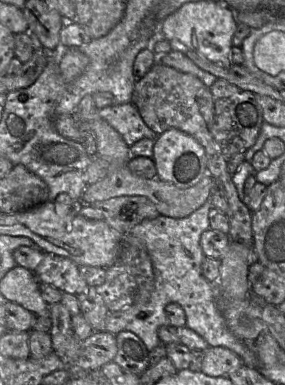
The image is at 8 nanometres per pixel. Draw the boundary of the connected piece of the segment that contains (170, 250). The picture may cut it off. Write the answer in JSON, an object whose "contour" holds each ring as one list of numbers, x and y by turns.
{"contour":[[214,186,204,205,185,218,172,218,160,214,142,221,129,231,129,235,140,238,147,248,154,270,154,290,143,311,127,324,126,330,137,335,148,351,151,351,162,343,158,329,170,325,165,312,166,305,177,303,185,312,185,326,199,334,209,346,230,349,244,364,258,369,258,358,253,348,234,336,226,325,216,302,217,285,205,279,201,272,205,254,200,245,200,238,202,233,210,228,208,215,213,207,213,193,217,190]]}

